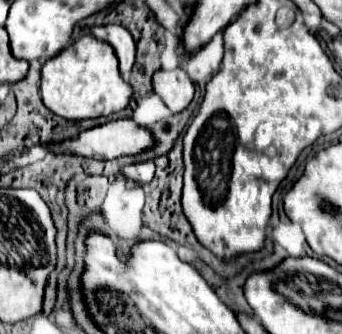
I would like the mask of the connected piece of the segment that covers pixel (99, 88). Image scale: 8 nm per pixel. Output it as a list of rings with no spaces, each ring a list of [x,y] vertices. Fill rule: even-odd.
[[[87,34],[75,40],[69,48],[45,62],[41,70],[41,96],[43,104],[65,120],[85,120],[109,116],[129,106],[133,86],[119,74],[119,64],[113,48],[95,36]]]

